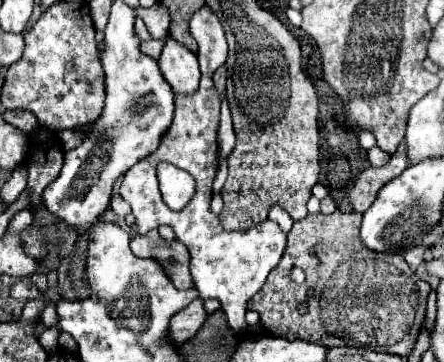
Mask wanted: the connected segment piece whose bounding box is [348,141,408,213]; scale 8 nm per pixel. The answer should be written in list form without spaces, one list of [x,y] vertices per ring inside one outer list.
[[[402,141],[398,151],[392,155],[392,159],[386,165],[382,165],[382,167],[368,167],[368,169],[364,169],[358,175],[354,187],[348,191],[348,199],[350,199],[350,205],[354,207],[354,211],[364,213],[374,203],[378,191],[388,181],[392,181],[396,175],[400,175],[406,167],[408,167],[406,143]]]

